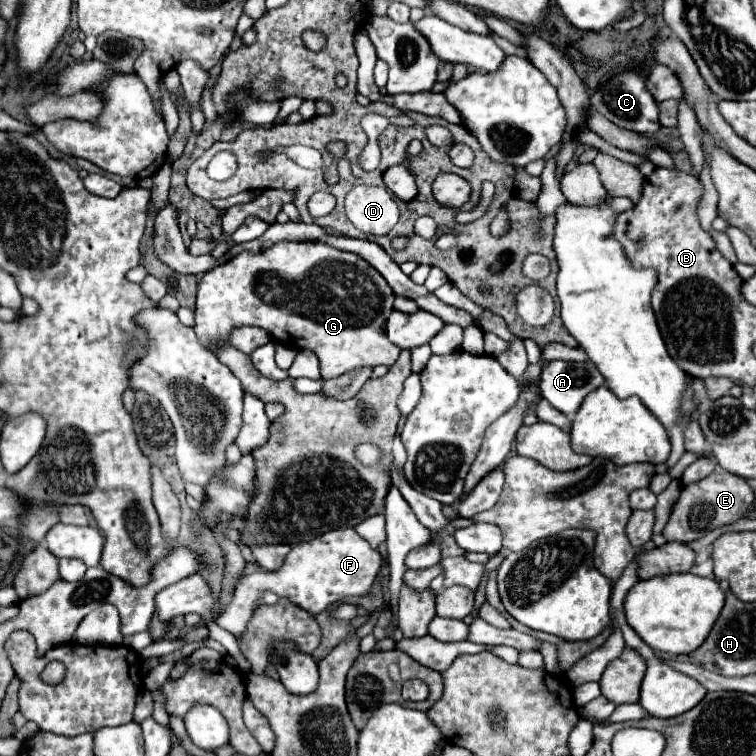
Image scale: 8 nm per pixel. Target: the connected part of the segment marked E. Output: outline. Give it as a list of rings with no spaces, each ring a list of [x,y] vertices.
[[[715,471],[713,475],[701,479],[701,483],[683,487],[663,533],[665,533],[667,541],[679,541],[679,543],[689,543],[689,541],[701,539],[711,529],[729,525],[729,523],[741,519],[745,515],[745,511],[751,509],[753,499],[755,499],[755,495],[753,495],[753,491],[749,491],[749,483],[745,479],[725,473],[725,471]]]

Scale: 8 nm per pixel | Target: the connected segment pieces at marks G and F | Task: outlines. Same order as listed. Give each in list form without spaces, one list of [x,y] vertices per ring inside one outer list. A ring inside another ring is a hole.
[[[281,241],[263,253],[241,253],[229,263],[205,273],[197,289],[193,329],[205,349],[217,351],[223,345],[229,345],[233,329],[261,327],[271,335],[273,341],[279,341],[291,349],[313,351],[319,357],[321,377],[333,379],[361,365],[391,367],[397,361],[401,349],[385,335],[387,309],[393,307],[393,301],[395,297],[389,283],[359,255],[337,251],[325,243]],[[303,289],[305,309],[299,309],[299,303],[303,303]]]
[[[337,529],[327,531],[325,535],[315,537],[309,543],[299,543],[291,549],[281,569],[273,573],[255,571],[251,575],[243,575],[231,605],[221,613],[217,619],[217,625],[233,633],[235,637],[241,637],[241,631],[245,631],[245,623],[251,619],[253,603],[261,597],[263,591],[273,591],[279,597],[289,599],[293,605],[309,611],[311,615],[321,613],[331,603],[347,599],[347,597],[365,597],[373,583],[377,581],[379,569],[381,569],[381,555],[361,539],[355,529]]]

